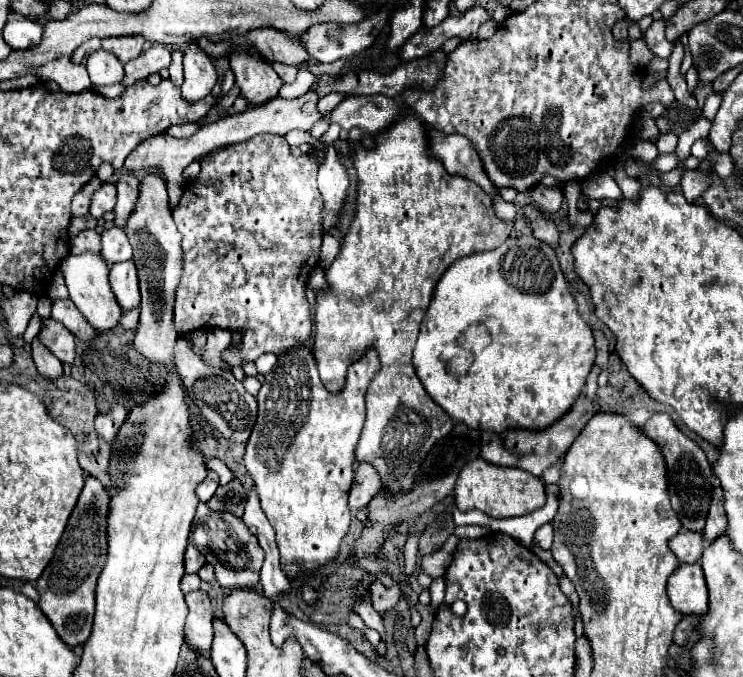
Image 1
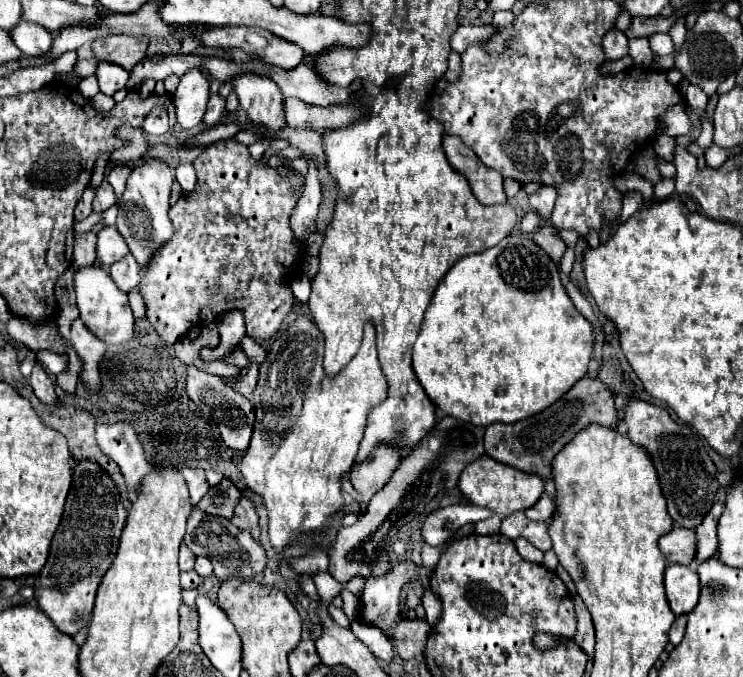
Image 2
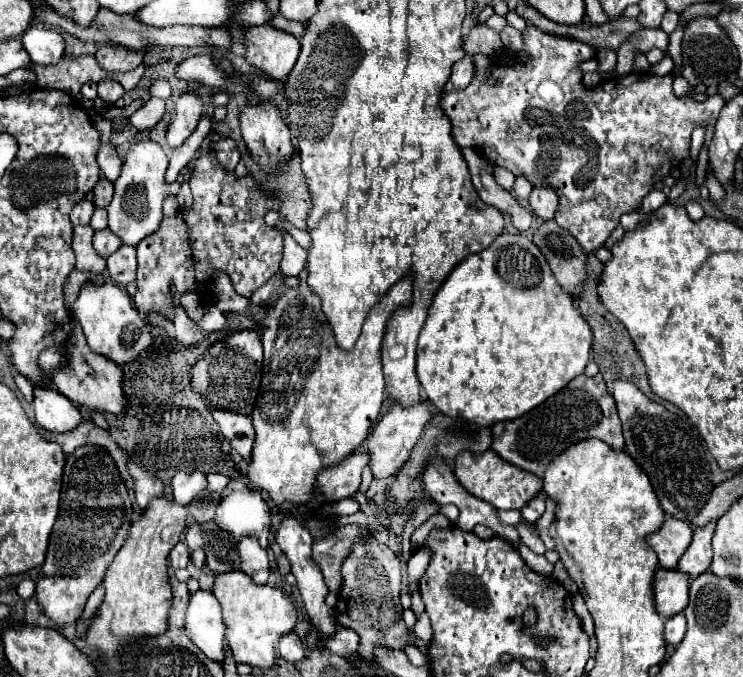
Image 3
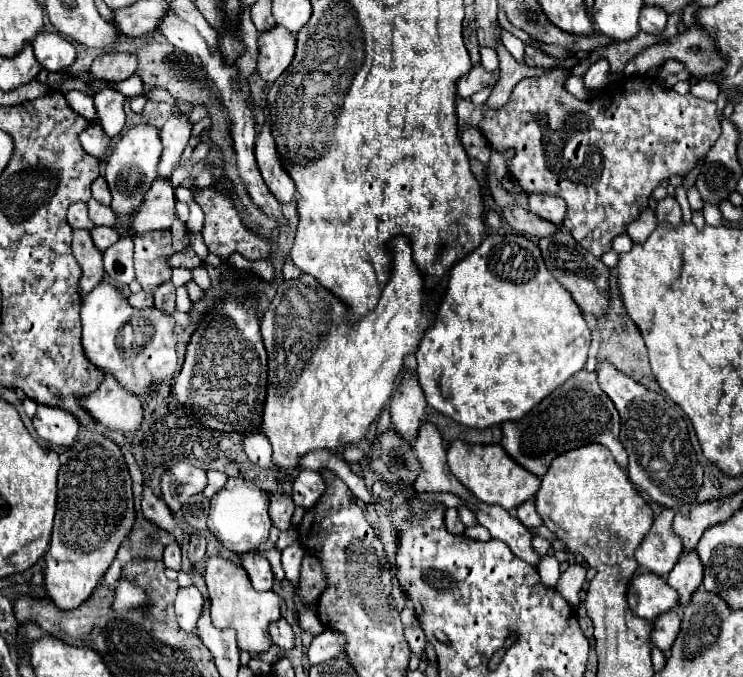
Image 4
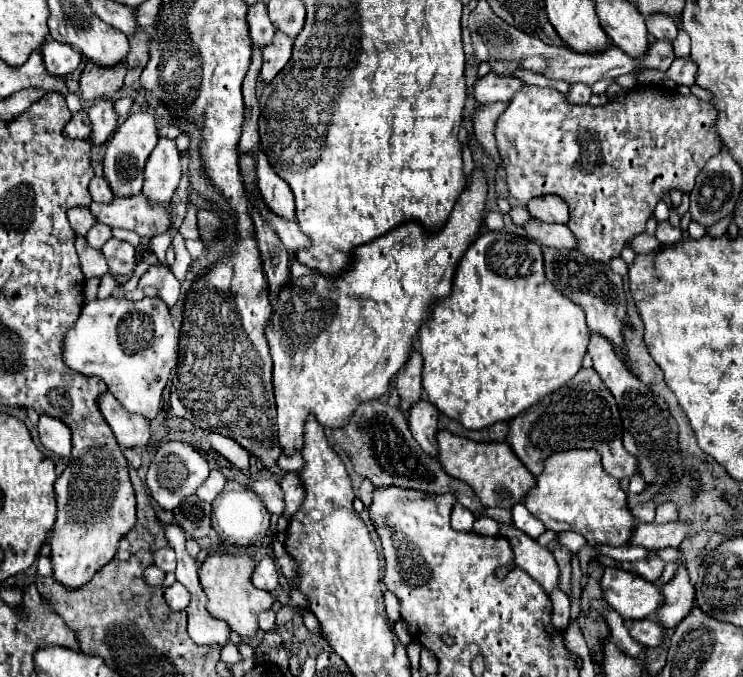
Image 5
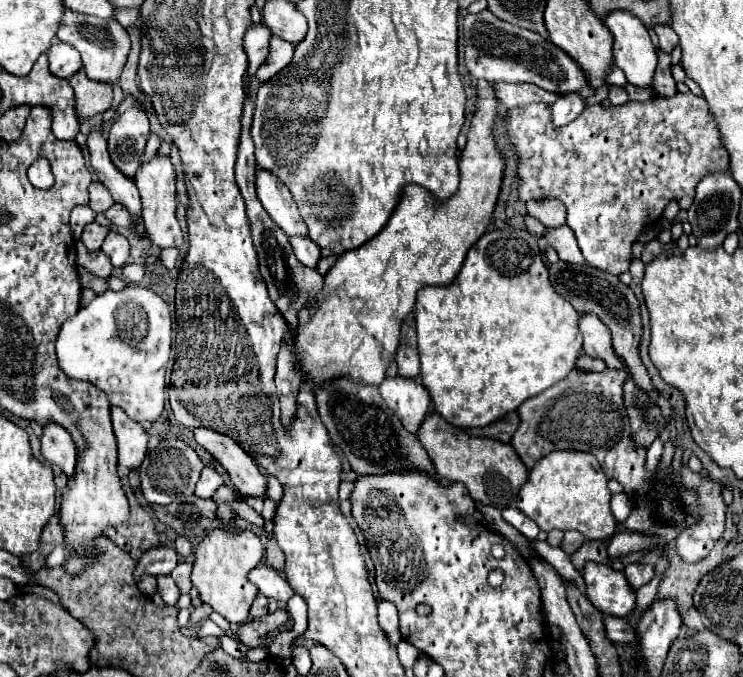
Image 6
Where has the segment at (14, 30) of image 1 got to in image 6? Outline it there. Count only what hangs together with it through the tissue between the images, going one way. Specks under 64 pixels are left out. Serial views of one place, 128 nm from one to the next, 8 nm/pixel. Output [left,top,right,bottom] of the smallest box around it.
[48,42,82,78]

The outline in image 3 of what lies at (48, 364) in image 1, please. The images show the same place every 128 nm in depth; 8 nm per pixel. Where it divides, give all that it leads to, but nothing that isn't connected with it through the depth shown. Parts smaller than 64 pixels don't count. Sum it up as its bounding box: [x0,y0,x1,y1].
[34,388,82,432]

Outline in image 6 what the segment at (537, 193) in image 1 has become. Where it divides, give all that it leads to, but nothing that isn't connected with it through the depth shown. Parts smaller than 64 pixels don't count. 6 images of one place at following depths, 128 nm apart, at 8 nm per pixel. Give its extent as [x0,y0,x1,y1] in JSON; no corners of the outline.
[526,198,566,226]

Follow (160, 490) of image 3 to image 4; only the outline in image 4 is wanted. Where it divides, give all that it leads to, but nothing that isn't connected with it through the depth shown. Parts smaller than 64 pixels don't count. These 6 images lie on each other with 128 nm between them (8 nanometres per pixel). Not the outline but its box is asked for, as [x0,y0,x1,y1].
[142,484,182,542]

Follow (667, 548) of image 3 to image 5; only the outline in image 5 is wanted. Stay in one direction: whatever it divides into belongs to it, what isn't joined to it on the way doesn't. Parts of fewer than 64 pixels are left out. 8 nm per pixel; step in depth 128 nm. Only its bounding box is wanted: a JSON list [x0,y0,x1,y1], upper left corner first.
[634,502,678,582]

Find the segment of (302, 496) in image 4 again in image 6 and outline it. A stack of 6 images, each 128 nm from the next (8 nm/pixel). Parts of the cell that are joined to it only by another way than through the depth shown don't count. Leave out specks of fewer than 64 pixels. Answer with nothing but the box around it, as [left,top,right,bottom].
[268,476,284,502]

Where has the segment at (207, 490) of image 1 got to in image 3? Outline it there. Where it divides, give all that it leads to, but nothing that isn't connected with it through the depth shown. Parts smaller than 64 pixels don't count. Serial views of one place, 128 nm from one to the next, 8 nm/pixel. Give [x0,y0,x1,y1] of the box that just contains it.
[172,472,206,504]

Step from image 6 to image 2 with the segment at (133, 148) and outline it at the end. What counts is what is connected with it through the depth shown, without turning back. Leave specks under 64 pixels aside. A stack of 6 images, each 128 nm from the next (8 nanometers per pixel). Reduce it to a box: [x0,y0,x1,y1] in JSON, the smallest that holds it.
[116,160,174,272]

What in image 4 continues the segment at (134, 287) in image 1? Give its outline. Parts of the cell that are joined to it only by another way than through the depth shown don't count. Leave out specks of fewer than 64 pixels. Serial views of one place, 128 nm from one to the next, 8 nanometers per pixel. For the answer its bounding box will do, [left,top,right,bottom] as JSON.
[104,238,134,286]

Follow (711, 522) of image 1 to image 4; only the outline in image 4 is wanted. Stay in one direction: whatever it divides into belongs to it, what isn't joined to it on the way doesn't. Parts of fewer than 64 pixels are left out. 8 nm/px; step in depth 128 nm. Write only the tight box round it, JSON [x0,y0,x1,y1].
[666,550,704,604]

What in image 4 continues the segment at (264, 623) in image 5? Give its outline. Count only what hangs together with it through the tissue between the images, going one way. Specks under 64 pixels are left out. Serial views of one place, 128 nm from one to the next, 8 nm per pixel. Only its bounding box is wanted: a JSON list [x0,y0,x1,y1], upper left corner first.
[270,620,294,650]

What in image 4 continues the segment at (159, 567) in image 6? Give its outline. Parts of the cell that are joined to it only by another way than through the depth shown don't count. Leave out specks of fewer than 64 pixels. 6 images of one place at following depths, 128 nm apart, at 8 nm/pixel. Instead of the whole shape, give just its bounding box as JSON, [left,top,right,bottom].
[164,542,182,570]

